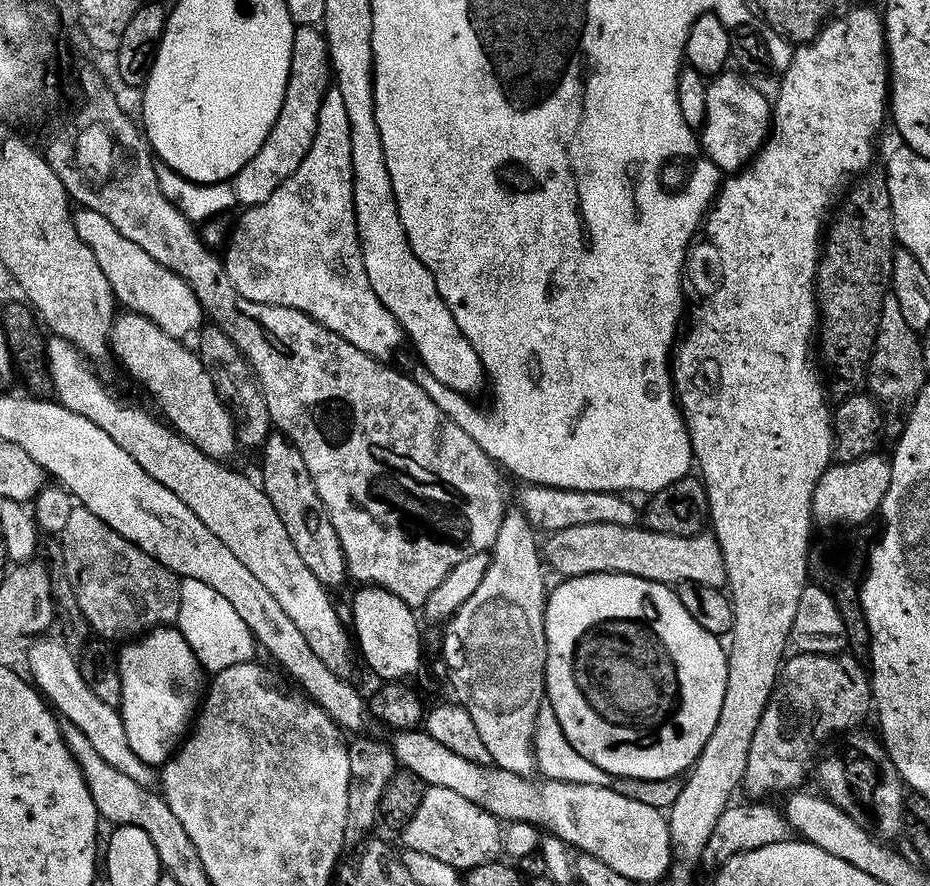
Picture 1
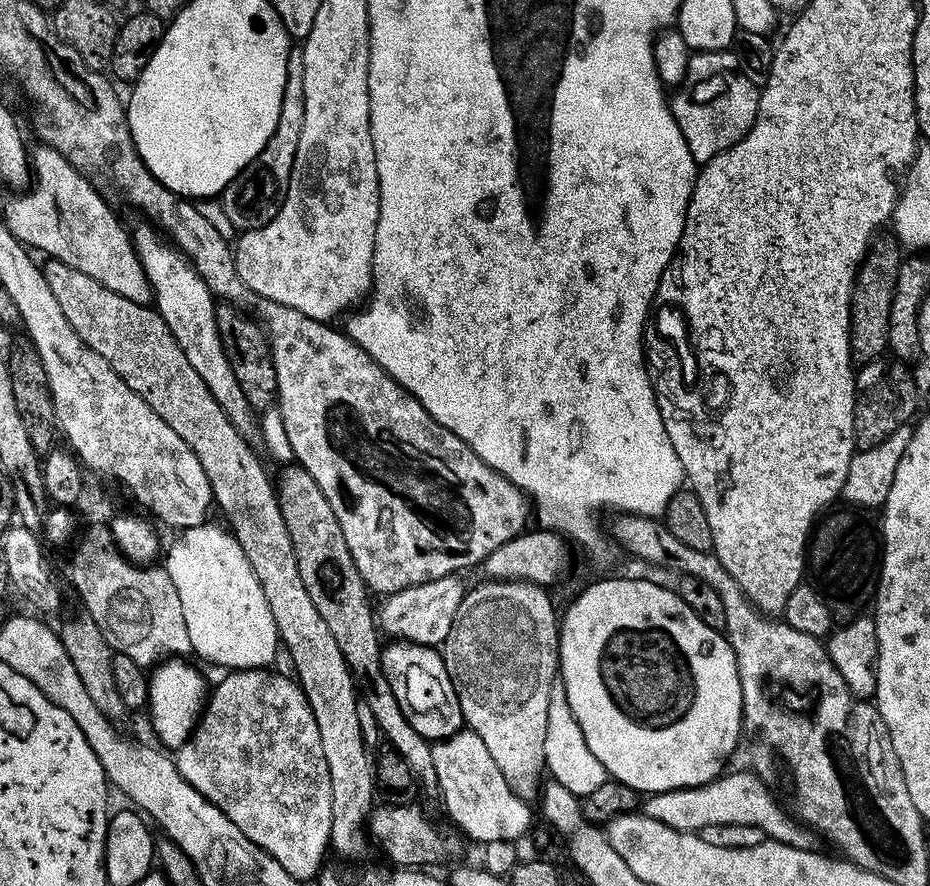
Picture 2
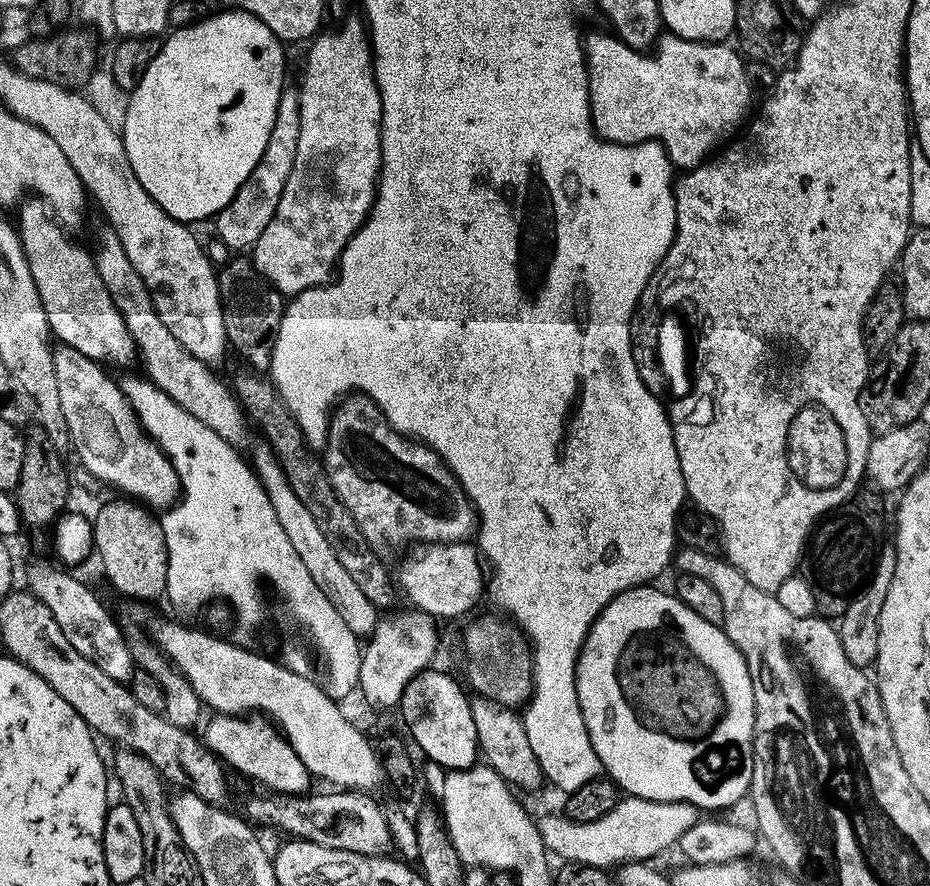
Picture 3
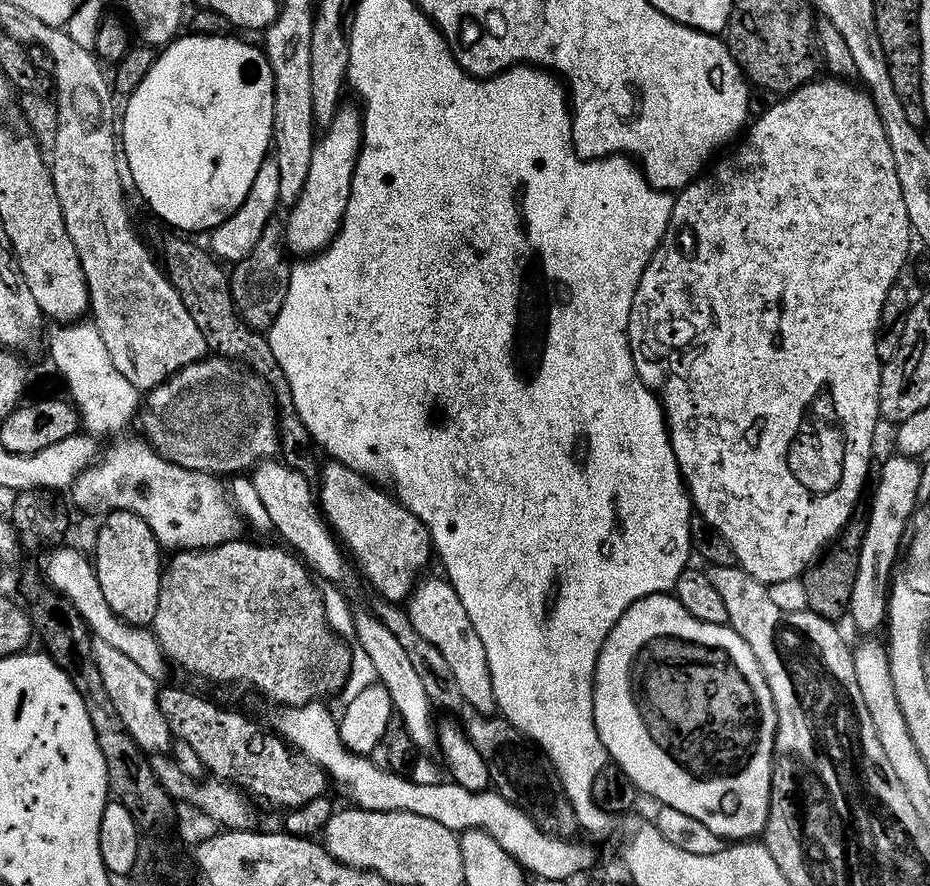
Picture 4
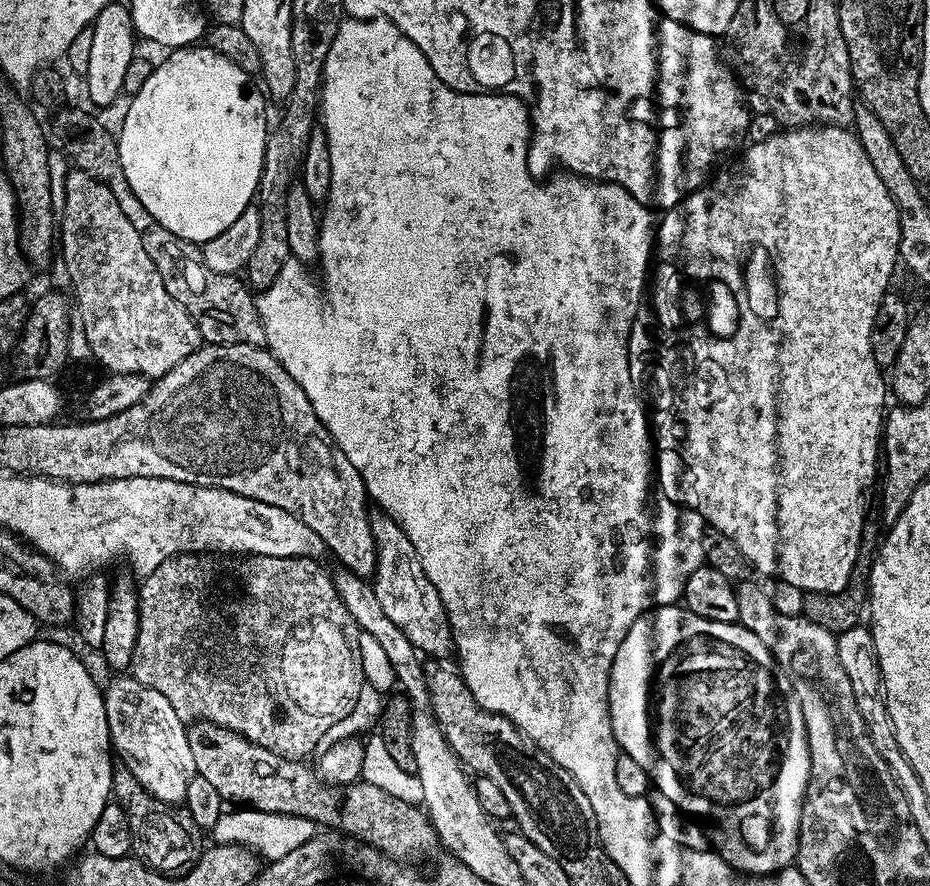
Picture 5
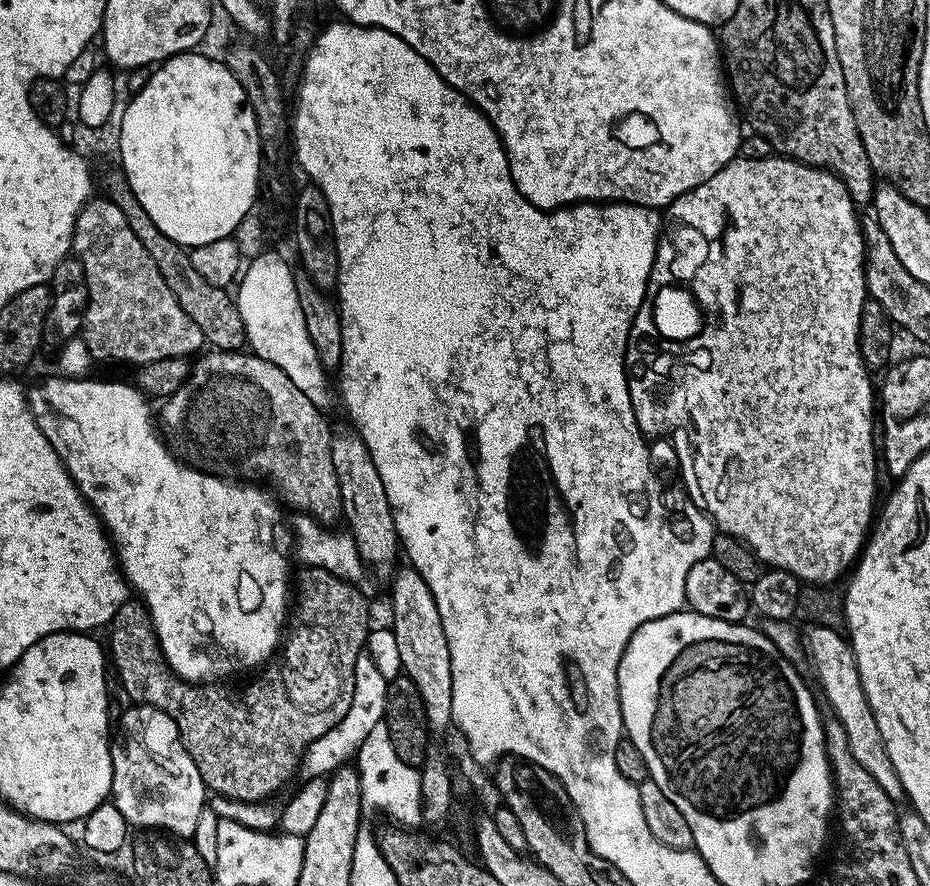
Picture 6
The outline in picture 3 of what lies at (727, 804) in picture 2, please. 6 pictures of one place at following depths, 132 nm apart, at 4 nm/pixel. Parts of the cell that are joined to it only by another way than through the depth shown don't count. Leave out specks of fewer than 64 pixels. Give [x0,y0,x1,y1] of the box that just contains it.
[538,795,702,869]

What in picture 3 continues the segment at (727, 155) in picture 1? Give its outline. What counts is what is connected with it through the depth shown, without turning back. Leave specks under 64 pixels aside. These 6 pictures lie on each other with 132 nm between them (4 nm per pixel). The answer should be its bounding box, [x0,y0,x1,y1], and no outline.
[584,32,754,170]

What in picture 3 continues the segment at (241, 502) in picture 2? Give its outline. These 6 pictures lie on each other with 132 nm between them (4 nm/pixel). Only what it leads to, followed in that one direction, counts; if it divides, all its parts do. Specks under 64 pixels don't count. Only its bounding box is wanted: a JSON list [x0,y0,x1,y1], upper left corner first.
[18,198,138,368]

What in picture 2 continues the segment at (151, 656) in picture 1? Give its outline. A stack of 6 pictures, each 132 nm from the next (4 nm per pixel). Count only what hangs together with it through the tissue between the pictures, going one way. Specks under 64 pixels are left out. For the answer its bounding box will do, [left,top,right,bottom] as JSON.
[146,659,206,750]

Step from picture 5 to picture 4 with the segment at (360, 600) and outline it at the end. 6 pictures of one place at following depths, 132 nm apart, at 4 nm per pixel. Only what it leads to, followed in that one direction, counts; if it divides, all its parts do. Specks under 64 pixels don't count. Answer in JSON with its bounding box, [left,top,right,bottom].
[250,458,349,586]

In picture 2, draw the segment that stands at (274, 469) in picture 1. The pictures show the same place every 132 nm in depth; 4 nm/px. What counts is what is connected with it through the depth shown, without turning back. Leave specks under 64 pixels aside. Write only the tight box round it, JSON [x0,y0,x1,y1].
[276,462,435,785]

